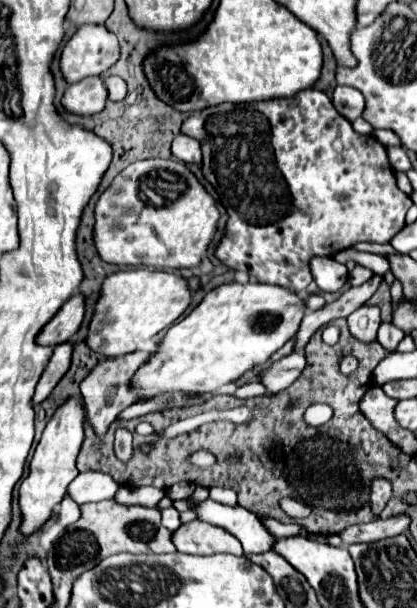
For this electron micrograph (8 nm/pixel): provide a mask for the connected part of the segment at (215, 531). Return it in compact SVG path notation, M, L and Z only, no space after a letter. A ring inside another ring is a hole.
M201 520L181 524L173 532L171 542L175 544L177 552L183 552L183 554L199 554L199 556L223 554L223 552L235 554L235 556L243 554L243 548L233 534Z

